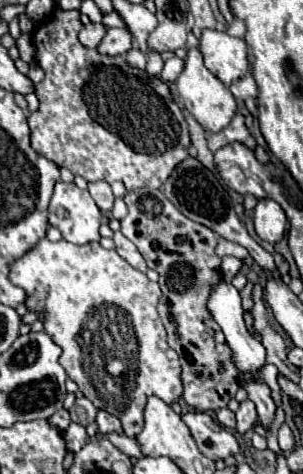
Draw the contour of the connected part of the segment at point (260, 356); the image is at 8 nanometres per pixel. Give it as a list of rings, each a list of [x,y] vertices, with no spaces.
[[[218,281],[218,285],[212,287],[210,297],[208,297],[208,311],[212,315],[212,319],[220,325],[224,337],[226,337],[226,345],[232,349],[232,361],[238,369],[238,381],[242,383],[242,387],[248,393],[248,399],[256,405],[258,411],[258,423],[270,431],[270,425],[274,421],[274,413],[276,413],[276,403],[272,399],[272,391],[266,385],[266,381],[262,379],[260,369],[266,365],[266,349],[264,345],[248,331],[246,323],[244,323],[244,309],[242,309],[242,297],[238,293],[238,289],[226,281]]]

